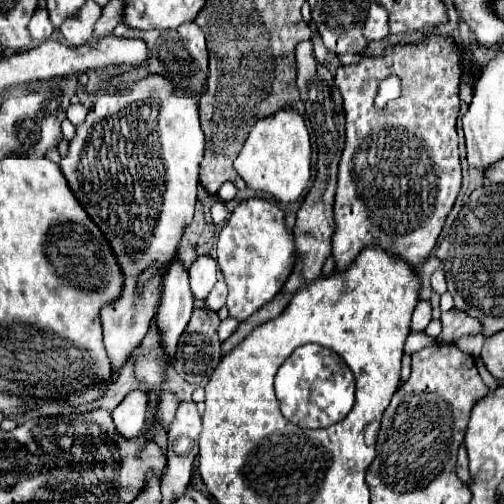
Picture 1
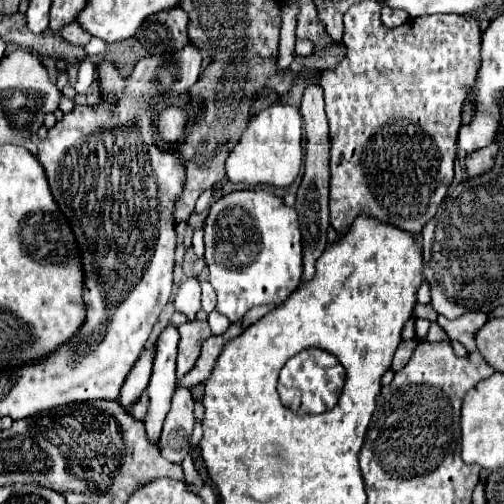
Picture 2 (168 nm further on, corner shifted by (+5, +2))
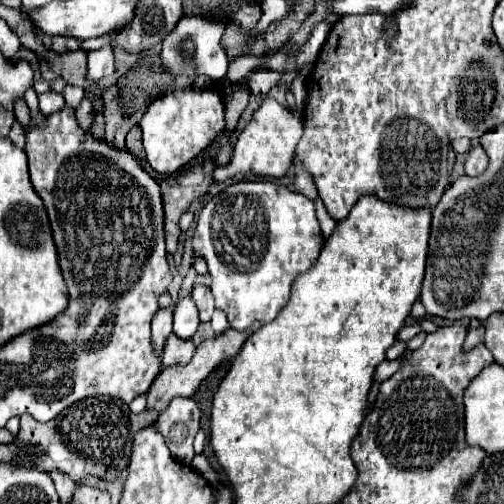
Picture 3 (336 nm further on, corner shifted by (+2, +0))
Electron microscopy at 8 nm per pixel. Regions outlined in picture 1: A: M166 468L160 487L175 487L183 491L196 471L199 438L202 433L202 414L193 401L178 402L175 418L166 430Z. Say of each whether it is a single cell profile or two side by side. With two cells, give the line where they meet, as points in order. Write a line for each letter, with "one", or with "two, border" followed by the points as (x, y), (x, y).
A: one

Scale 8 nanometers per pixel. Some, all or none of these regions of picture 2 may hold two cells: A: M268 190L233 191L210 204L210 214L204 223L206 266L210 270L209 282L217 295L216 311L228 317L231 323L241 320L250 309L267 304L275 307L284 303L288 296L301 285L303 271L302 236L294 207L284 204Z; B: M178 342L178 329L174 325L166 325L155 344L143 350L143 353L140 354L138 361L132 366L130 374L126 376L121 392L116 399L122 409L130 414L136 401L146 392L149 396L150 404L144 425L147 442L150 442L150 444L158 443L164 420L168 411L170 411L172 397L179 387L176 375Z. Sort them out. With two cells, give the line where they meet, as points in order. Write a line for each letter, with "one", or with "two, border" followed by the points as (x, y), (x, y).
A: one
B: two, border (155, 344), (151, 373), (146, 391)

